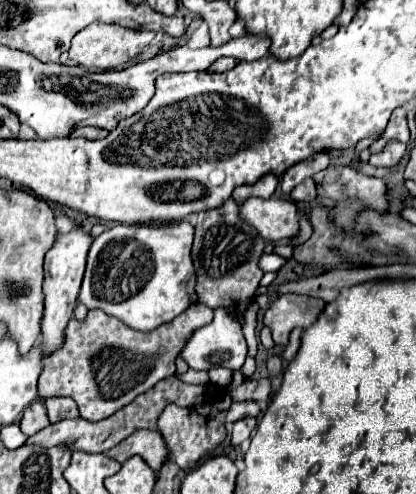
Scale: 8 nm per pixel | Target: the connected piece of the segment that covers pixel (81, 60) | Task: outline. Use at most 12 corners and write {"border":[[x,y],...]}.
{"border":[[90,24],[70,60],[112,70],[140,54],[154,32]]}

